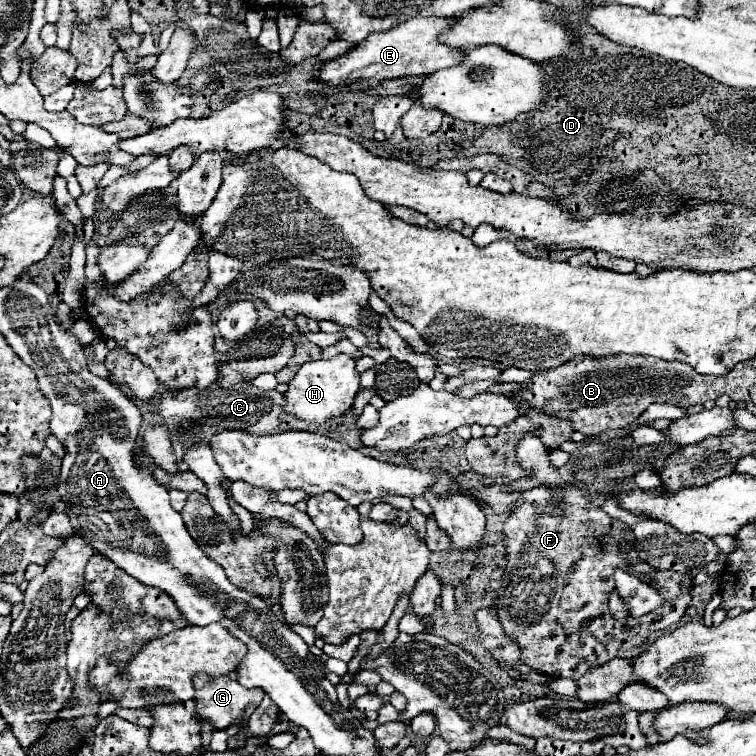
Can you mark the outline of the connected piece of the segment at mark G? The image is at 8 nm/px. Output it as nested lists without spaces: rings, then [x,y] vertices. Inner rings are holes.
[[[198,673],[194,677],[196,687],[196,711],[202,719],[212,721],[214,729],[226,729],[240,721],[248,707],[258,707],[266,695],[262,689],[248,689],[238,683],[238,679],[224,675],[212,677],[208,673]]]

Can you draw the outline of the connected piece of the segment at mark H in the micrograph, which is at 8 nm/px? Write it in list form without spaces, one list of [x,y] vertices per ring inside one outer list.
[[[338,353],[332,359],[308,361],[308,363],[300,365],[298,373],[288,383],[288,391],[284,393],[288,403],[284,405],[284,411],[296,415],[298,419],[324,423],[332,417],[342,415],[344,411],[348,411],[352,407],[358,391],[360,391],[360,375],[356,373],[356,361],[350,355]]]

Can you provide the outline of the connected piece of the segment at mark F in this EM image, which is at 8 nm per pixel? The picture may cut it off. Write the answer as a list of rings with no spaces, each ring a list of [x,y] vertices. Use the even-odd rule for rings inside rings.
[[[524,433],[522,439],[516,441],[516,463],[528,473],[528,481],[550,485],[554,493],[560,493],[560,507],[566,513],[560,517],[542,513],[534,503],[520,503],[510,511],[504,523],[508,563],[494,603],[506,635],[522,643],[522,661],[526,665],[550,677],[578,679],[590,667],[614,659],[620,649],[628,651],[642,645],[650,633],[674,625],[686,613],[692,579],[686,573],[656,571],[638,559],[632,549],[630,559],[636,565],[634,571],[654,575],[658,593],[666,597],[666,603],[638,619],[614,619],[608,611],[608,595],[614,589],[614,567],[634,573],[618,555],[618,543],[624,539],[622,529],[628,525],[608,517],[602,509],[592,507],[578,485],[566,483],[560,469],[550,465],[548,449],[536,435]]]

